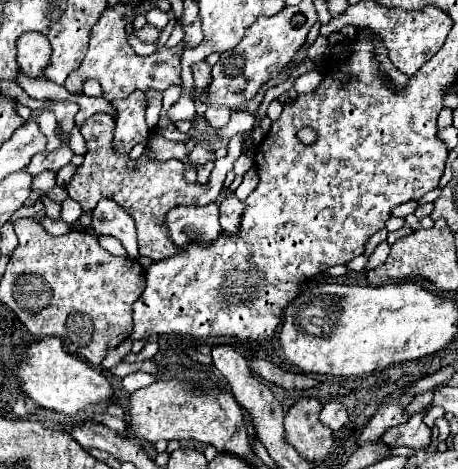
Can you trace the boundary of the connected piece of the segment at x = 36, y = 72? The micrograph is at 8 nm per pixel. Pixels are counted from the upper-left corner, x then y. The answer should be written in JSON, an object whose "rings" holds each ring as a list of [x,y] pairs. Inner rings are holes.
{"rings":[[[25,32],[17,40],[17,62],[29,76],[43,76],[43,68],[49,66],[51,44],[47,36],[39,32]]]}

